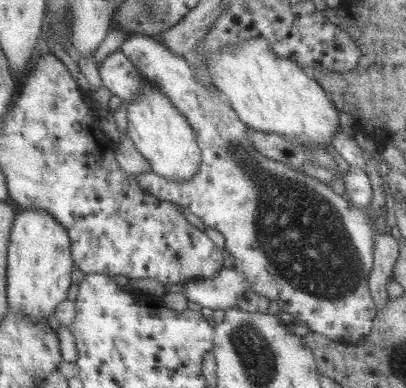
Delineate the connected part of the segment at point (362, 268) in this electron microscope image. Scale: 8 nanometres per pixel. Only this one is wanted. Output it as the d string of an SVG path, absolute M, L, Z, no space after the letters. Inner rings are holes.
M132 34L128 38L123 39L119 50L123 52L123 55L133 64L136 73L138 73L142 79L148 79L148 83L156 85L161 90L161 93L173 104L173 107L179 112L179 115L182 115L187 120L187 123L195 133L196 143L200 149L200 170L187 181L163 179L160 175L147 171L134 175L137 185L143 191L157 197L157 199L185 207L185 209L188 209L193 215L199 217L204 225L219 231L224 239L223 250L227 255L233 257L232 267L240 271L246 277L246 282L250 283L249 291L253 291L255 294L263 295L263 297L275 301L280 311L295 316L294 323L303 323L311 332L321 335L322 338L333 339L334 342L358 343L363 340L365 335L370 334L374 317L378 311L368 290L367 278L373 265L374 229L372 228L372 217L367 213L370 213L370 209L382 207L389 201L386 184L383 182L383 178L377 170L377 157L380 155L380 150L378 149L374 153L374 156L365 162L366 177L374 182L371 186L370 202L365 206L365 213L363 207L355 208L345 199L344 195L339 196L333 193L327 184L321 183L305 175L302 171L297 171L296 168L287 166L285 163L277 162L275 159L269 159L254 149L253 146L251 146L251 142L247 140L246 131L249 127L241 123L241 120L231 107L227 106L227 104L223 104L223 102L217 98L218 90L213 85L212 87L204 87L203 83L196 81L193 71L191 71L187 65L185 56L173 55L171 51L167 51L166 46L162 43L158 43L155 39L152 39L151 36L143 36L142 34Z

